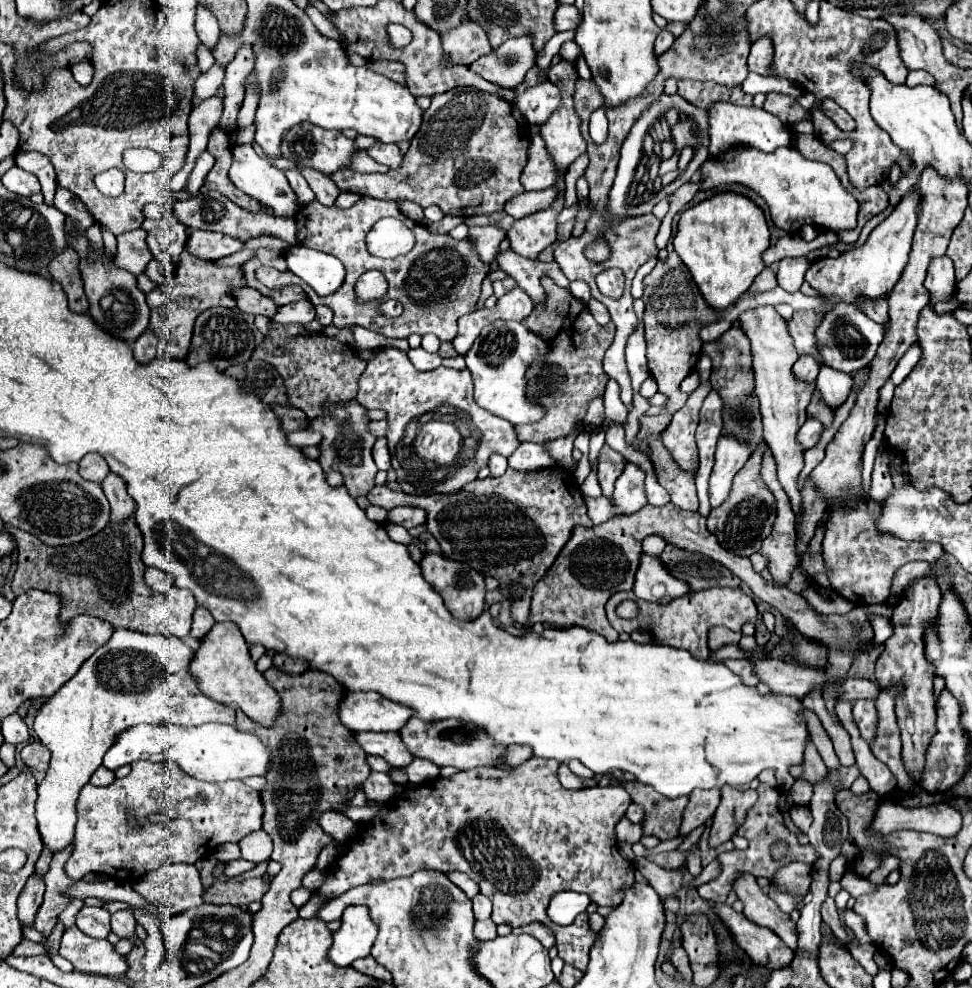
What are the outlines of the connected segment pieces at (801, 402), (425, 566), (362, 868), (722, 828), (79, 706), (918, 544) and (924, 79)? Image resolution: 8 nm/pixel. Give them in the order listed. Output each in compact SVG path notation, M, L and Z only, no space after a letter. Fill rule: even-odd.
M765 305L757 309L749 309L739 315L739 325L743 333L751 341L751 353L753 353L753 371L755 371L755 393L761 403L761 419L763 419L763 439L767 437L767 445L777 461L777 475L779 483L785 489L785 493L791 499L791 507L795 515L801 511L801 495L797 489L797 477L803 469L803 449L795 441L795 435L805 423L805 407L809 405L809 399L813 395L813 387L799 383L793 377L793 363L797 361L797 351L793 347L793 337L789 335L787 321L777 313L775 307Z
M425 553L421 563L421 575L425 581L429 581L437 591L441 591L447 607L451 613L459 619L475 619L483 613L485 609L485 577L479 571L473 571L471 567L463 567L463 563L445 559L441 553Z
M531 757L525 763L509 769L499 767L475 767L459 771L453 777L437 777L421 783L421 787L407 789L401 797L391 801L379 815L375 825L363 825L357 831L357 837L349 843L341 855L337 869L331 869L327 881L319 889L325 897L335 897L345 893L351 887L365 885L373 879L395 879L411 877L421 869L435 871L463 871L479 887L481 893L493 901L495 923L507 923L511 927L521 927L533 921L549 925L557 937L559 957L587 971L589 951L597 939L597 933L591 931L587 915L579 915L571 925L559 927L547 917L547 901L557 891L579 891L587 893L593 903L599 905L619 905L625 891L635 883L633 881L633 863L623 859L613 839L613 829L619 819L625 815L625 809L631 803L629 793L623 787L583 787L583 789L565 789L557 779L557 761Z
M721 787L721 803L713 815L713 825L709 833L711 847L717 847L731 839L737 827L745 821L747 811L757 803L757 791L739 791L735 787Z
M117 629L109 643L101 647L101 651L95 651L93 657L89 657L81 671L61 687L37 713L35 717L35 735L37 739L49 747L51 751L51 765L47 769L47 775L39 787L39 799L37 799L37 821L39 821L39 833L43 843L51 849L63 849L74 840L75 801L81 791L81 787L91 779L95 769L101 765L101 759L105 751L115 743L115 737L133 725L139 723L153 723L153 725L201 725L201 723L227 723L235 725L235 709L225 707L223 703L217 703L209 697L205 697L199 689L195 679L189 673L189 661L193 659L193 649L187 647L177 637L167 635L145 635L131 629Z
M861 501L853 507L837 509L831 513L825 539L823 539L823 563L829 575L831 589L848 600L857 597L857 605L873 605L885 603L889 597L889 587L895 571L909 563L909 561L937 561L943 557L943 547L939 543L925 543L925 541L905 541L897 539L889 533L879 533L877 519L881 515L881 503Z
M909 71L905 83L907 85L933 85L933 77L925 71Z

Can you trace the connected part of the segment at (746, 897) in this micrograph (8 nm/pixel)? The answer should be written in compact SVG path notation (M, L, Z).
M741 873L733 883L733 891L737 893L739 901L743 901L743 913L747 919L773 929L791 949L797 947L795 923L789 919L787 913L779 911L779 907L759 889L751 873Z

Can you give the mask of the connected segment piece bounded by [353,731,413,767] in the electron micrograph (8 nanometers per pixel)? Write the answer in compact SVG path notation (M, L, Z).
M353 733L355 741L369 755L381 755L391 767L405 767L411 763L411 753L401 743L399 733Z

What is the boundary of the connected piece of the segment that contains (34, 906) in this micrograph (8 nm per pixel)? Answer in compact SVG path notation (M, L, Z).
M33 873L33 877L29 877L25 889L19 895L19 921L25 925L33 925L35 913L41 907L43 901L43 893L45 893L45 877L39 873Z

